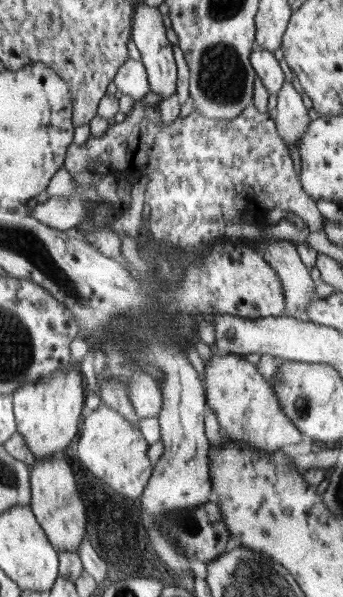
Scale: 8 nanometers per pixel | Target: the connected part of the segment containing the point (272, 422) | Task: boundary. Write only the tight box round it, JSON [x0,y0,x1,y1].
[204,352,303,454]

